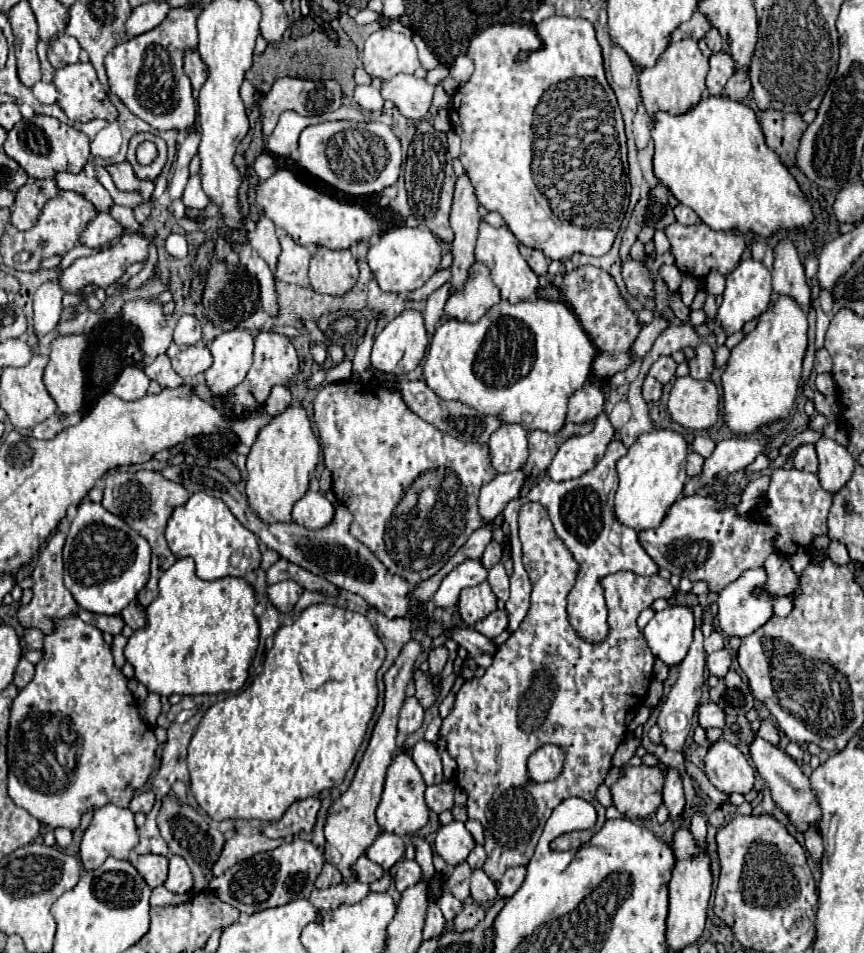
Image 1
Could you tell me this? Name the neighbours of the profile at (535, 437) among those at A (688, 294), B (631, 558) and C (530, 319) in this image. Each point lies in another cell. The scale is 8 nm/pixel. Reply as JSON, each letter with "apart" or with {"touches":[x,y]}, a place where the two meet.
{"A":"apart","B":{"touches":[539,477]},"C":{"touches":[548,432]}}

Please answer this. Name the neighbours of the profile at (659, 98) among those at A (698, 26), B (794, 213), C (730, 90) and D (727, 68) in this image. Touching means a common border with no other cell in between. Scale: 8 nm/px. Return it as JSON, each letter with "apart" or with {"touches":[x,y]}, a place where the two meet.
{"A":{"touches":[684,38]},"B":{"touches":[680,114]},"C":"apart","D":{"touches":[706,76]}}

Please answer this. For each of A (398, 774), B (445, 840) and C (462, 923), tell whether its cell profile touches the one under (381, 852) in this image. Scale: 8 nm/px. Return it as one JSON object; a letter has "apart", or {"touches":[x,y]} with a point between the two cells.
{"A":{"touches":[394,833]},"B":"apart","C":"apart"}

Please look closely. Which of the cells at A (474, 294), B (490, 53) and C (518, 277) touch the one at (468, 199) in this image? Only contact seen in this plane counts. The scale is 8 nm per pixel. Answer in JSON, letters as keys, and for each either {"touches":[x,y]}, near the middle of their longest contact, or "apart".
{"A":{"touches":[466,280]},"B":{"touches":[472,187]},"C":{"touches":[476,240]}}

